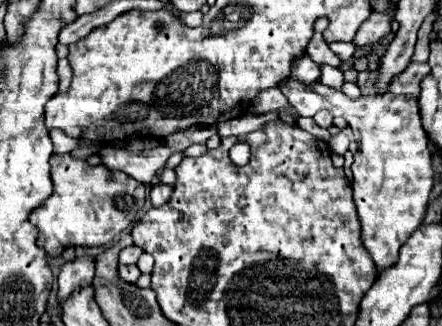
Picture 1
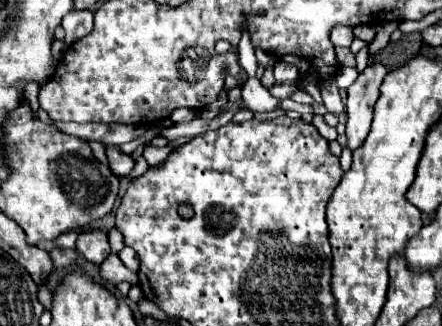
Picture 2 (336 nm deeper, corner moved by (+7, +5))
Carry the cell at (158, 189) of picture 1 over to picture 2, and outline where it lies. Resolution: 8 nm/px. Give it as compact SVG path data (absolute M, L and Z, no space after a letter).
M106 145L106 157L108 157L112 173L116 173L118 177L128 175L134 167L134 159L130 155L124 155L120 151L120 147L116 147L116 145Z

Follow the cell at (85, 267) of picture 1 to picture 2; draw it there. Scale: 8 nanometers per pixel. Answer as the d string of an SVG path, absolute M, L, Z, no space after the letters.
M86 229L78 235L76 249L92 263L102 263L110 255L108 231L106 229Z

